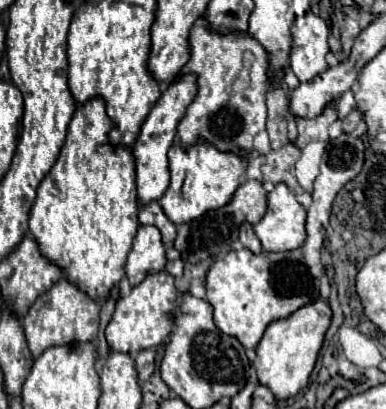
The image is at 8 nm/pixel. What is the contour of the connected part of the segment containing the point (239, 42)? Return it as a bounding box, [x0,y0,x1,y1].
[178,18,268,154]

